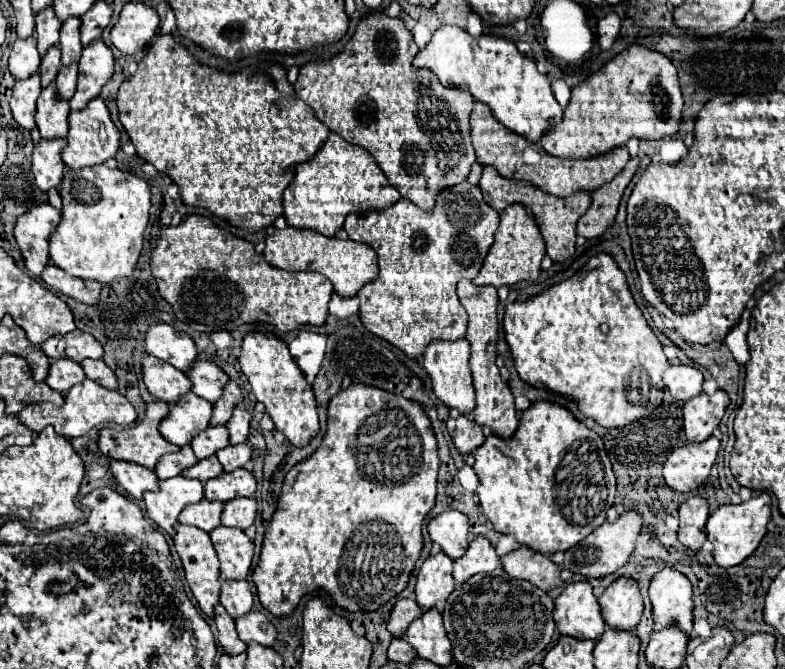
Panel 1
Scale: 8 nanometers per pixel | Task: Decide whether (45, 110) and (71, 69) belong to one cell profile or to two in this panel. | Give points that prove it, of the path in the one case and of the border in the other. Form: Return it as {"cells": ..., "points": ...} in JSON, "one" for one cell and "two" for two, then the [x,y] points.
{"cells":"two","points":[[55,81],[58,94],[60,94],[62,98],[69,100]]}

